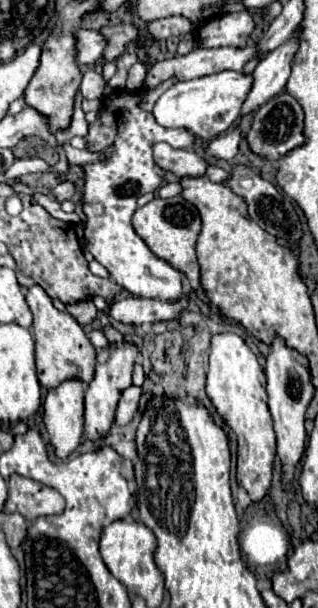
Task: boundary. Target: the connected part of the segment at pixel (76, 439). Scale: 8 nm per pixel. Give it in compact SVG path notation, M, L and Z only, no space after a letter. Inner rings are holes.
M66 380L58 388L48 390L44 400L44 426L58 458L68 458L82 442L82 428L84 428L82 414L84 414L84 384L80 380Z

